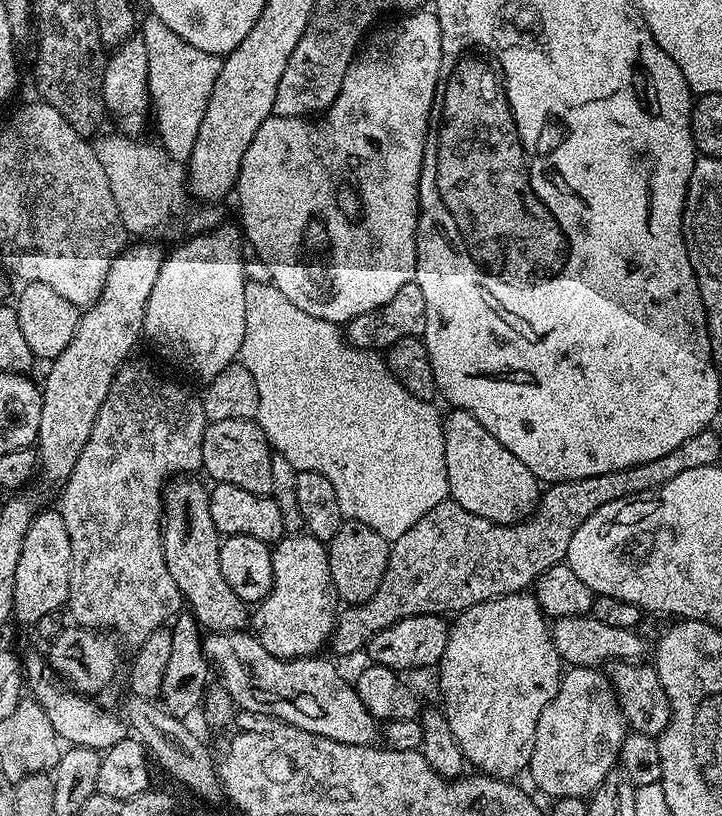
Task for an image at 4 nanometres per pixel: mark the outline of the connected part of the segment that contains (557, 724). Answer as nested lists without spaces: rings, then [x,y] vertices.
[[[569,667],[560,677],[558,694],[550,698],[538,718],[534,754],[530,754],[526,772],[551,798],[587,798],[617,767],[626,725],[611,679],[600,672],[596,668]]]

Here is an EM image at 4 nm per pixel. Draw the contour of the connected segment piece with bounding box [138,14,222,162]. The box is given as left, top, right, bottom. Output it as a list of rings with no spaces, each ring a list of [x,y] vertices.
[[[145,15],[139,25],[138,34],[146,42],[148,55],[148,95],[154,109],[154,128],[160,131],[158,143],[170,154],[170,158],[187,162],[194,150],[198,130],[202,127],[202,118],[206,118],[206,102],[210,102],[210,90],[218,82],[218,70],[221,57],[206,54],[198,46],[190,46],[162,18]]]

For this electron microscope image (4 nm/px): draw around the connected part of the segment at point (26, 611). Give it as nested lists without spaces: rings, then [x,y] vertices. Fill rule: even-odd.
[[[37,511],[22,541],[22,554],[18,558],[18,570],[14,570],[14,594],[12,611],[15,619],[34,626],[42,618],[59,613],[67,605],[70,590],[70,534],[66,534],[66,522],[59,511]]]

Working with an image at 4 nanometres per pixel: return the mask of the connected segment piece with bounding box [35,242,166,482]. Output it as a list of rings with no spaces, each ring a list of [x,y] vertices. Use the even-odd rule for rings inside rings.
[[[136,242],[131,246],[125,247],[124,251],[118,253],[112,260],[110,270],[106,274],[106,282],[102,286],[102,290],[98,294],[98,298],[87,308],[83,309],[80,321],[78,322],[78,330],[74,334],[74,338],[70,338],[70,346],[66,346],[66,350],[62,350],[62,354],[58,354],[56,360],[51,361],[47,365],[48,377],[42,380],[42,422],[38,422],[38,438],[35,442],[35,447],[38,449],[38,468],[48,480],[57,480],[63,482],[68,479],[68,475],[74,470],[74,462],[78,462],[78,454],[82,454],[82,446],[86,446],[86,438],[90,438],[90,430],[94,430],[94,422],[98,418],[98,410],[102,406],[102,402],[106,398],[106,394],[110,390],[110,386],[114,382],[114,378],[118,374],[118,370],[123,368],[128,356],[132,352],[132,347],[136,343],[141,343],[142,333],[144,331],[144,315],[146,314],[146,302],[150,302],[150,290],[154,290],[154,282],[158,282],[158,274],[164,265],[165,249],[160,249],[156,244],[148,244],[152,242]]]

